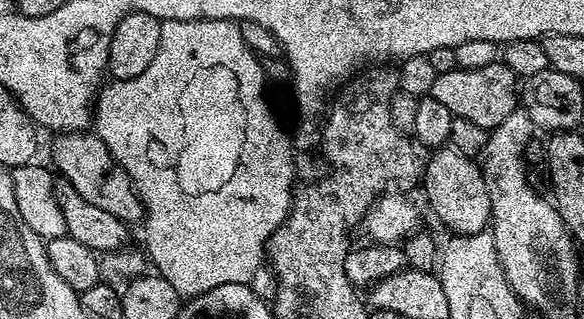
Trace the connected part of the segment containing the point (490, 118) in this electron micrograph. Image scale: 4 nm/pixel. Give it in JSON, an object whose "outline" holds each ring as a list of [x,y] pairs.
{"outline":[[[504,61],[487,64],[487,68],[462,70],[460,68],[451,72],[443,72],[437,76],[431,96],[441,101],[452,112],[454,118],[472,120],[479,124],[479,128],[491,131],[519,106],[519,79],[511,68],[505,66]]]}

